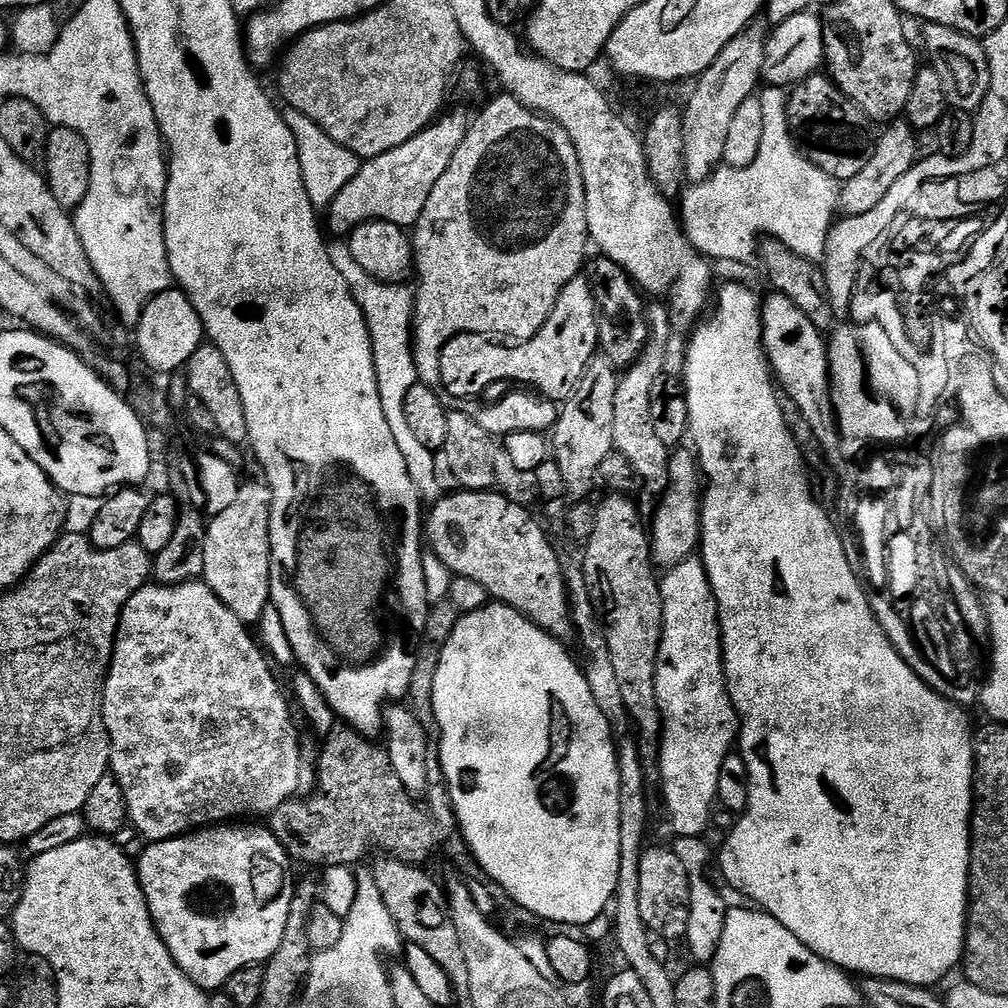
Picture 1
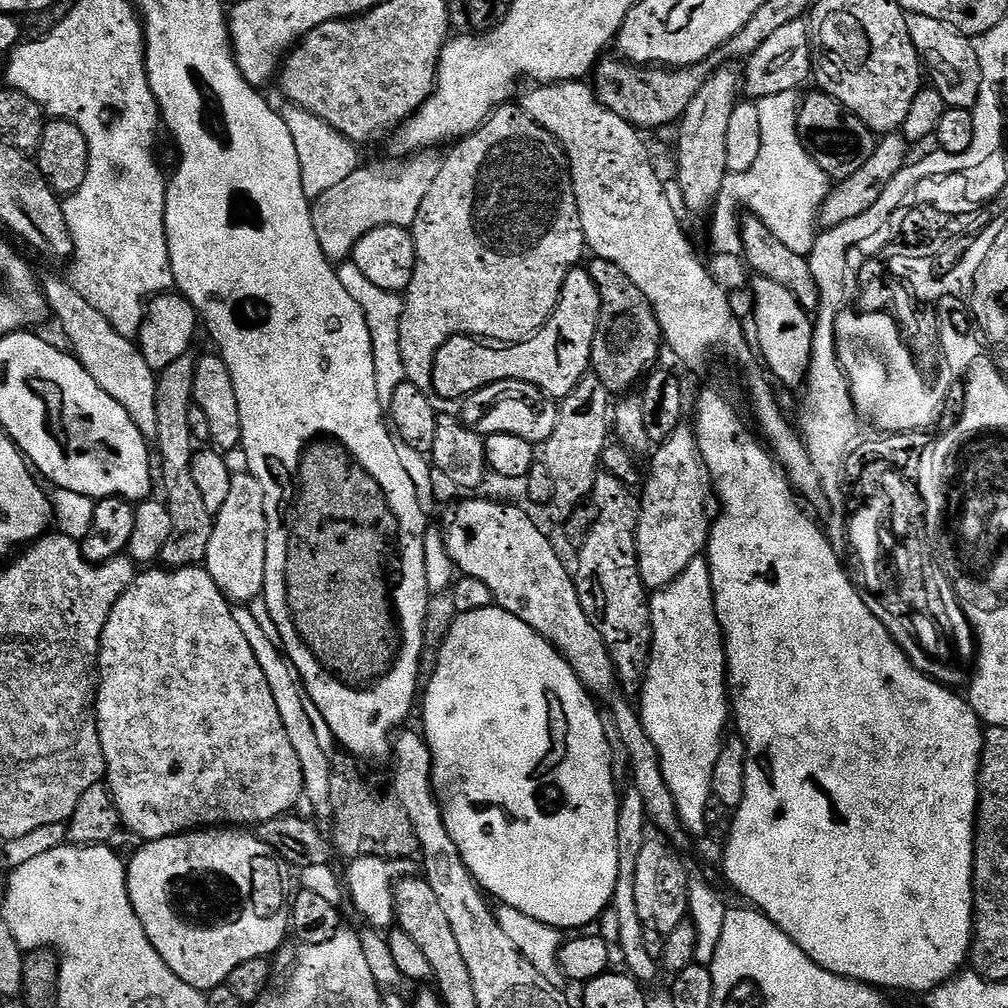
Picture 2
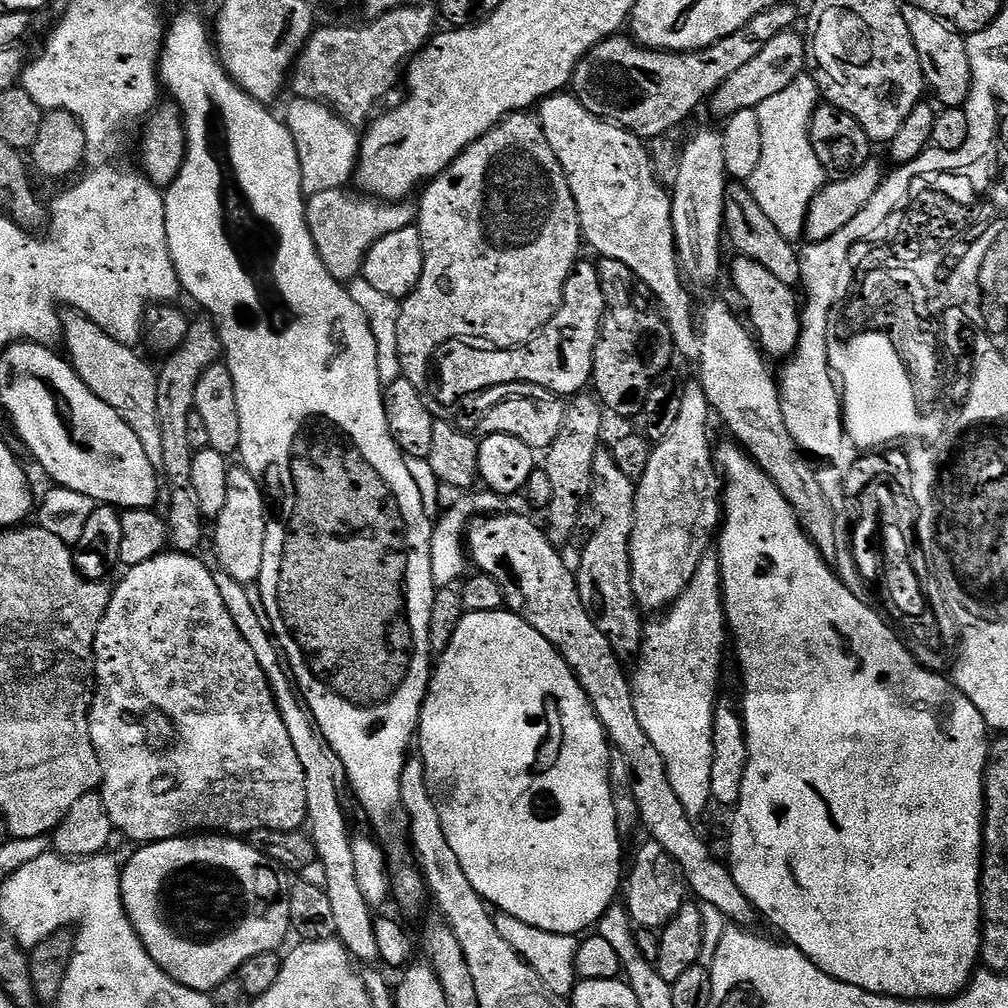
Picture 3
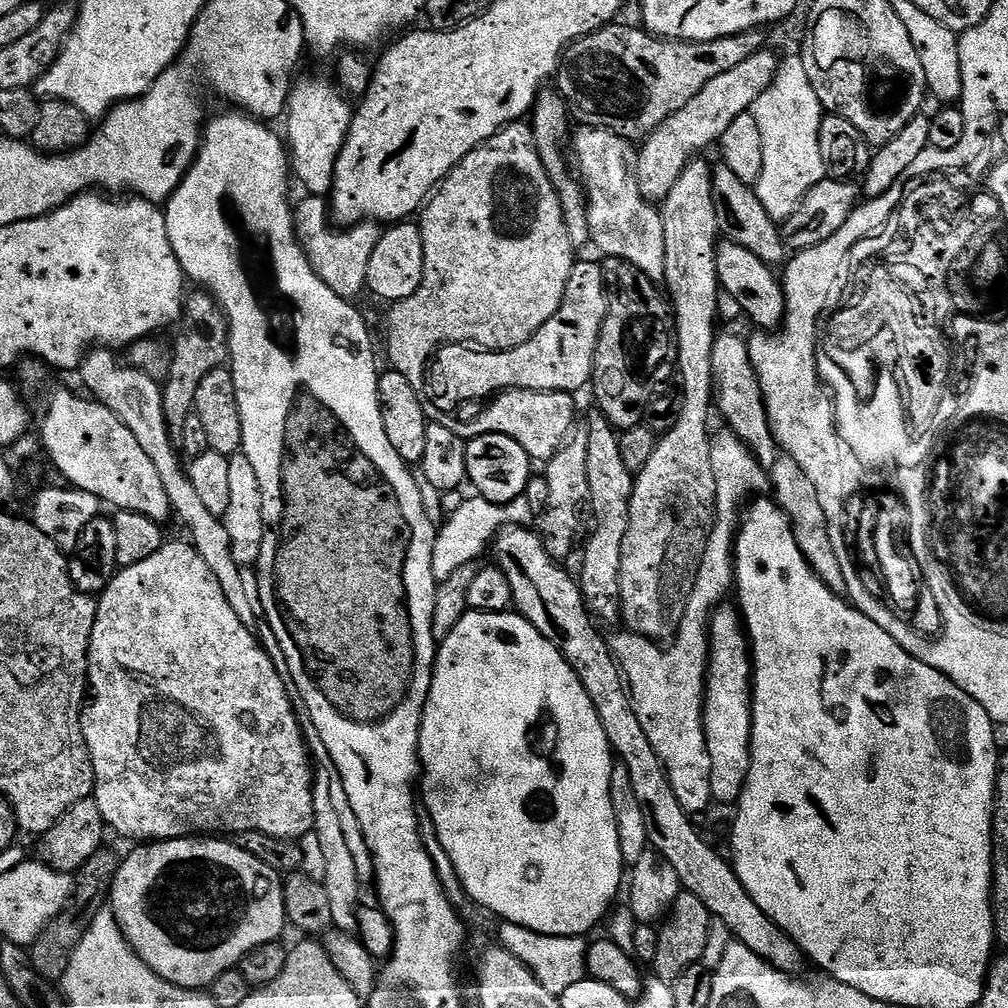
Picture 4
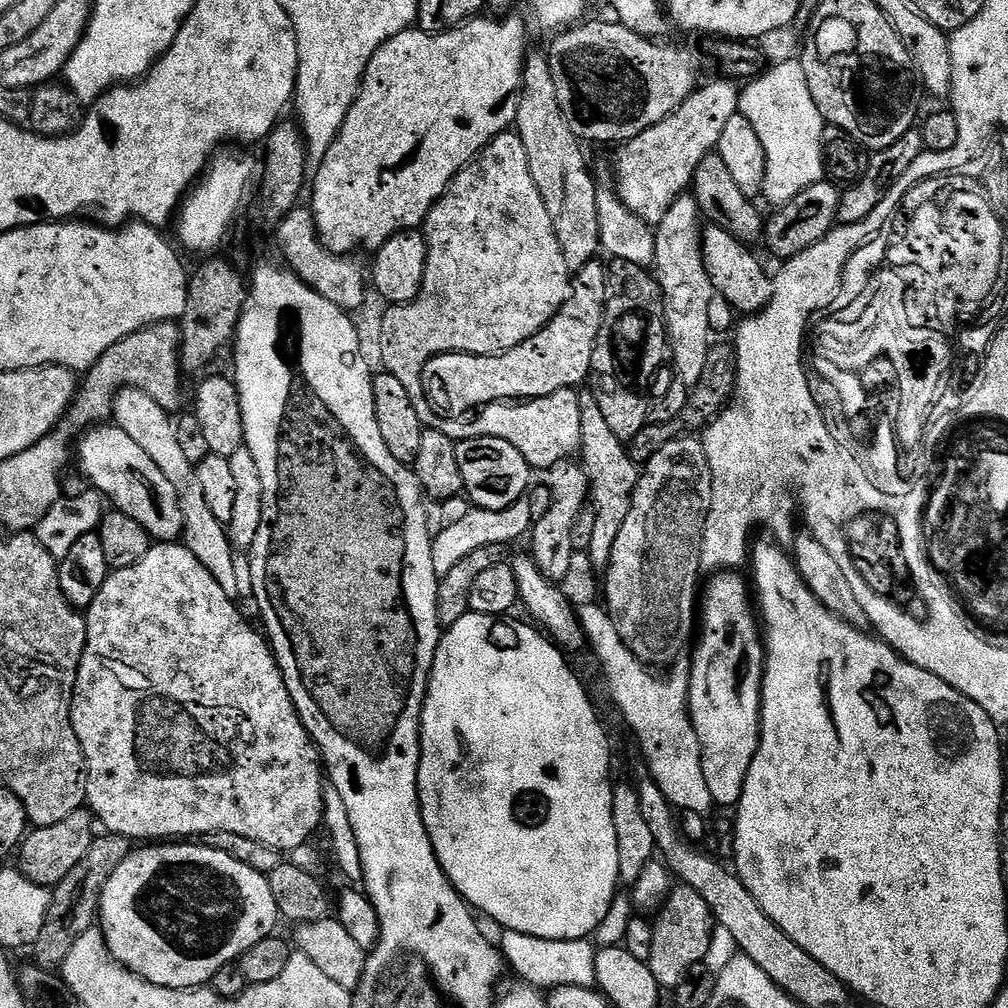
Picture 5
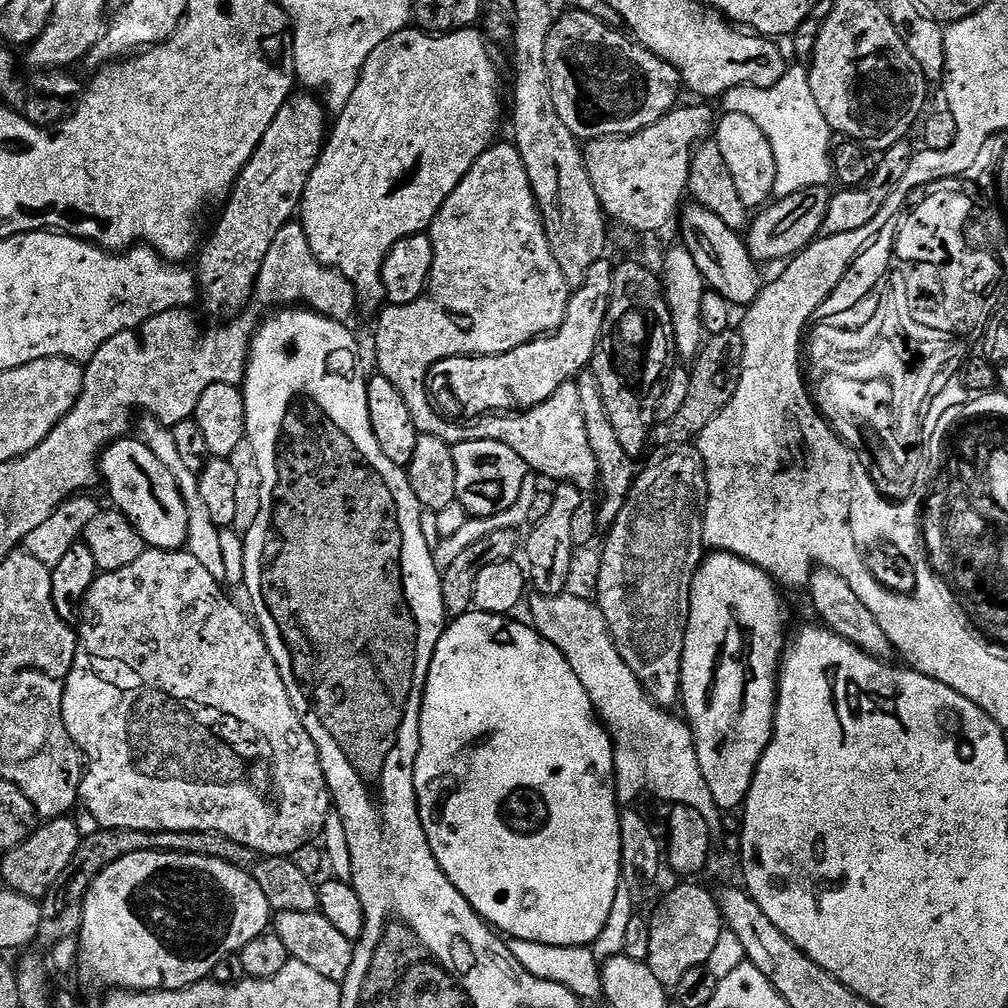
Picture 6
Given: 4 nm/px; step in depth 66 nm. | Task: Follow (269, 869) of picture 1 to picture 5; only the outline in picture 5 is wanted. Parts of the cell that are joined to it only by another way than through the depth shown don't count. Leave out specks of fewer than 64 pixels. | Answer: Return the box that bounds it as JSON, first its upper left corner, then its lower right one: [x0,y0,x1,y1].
[98,842,281,989]

